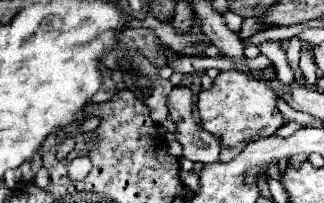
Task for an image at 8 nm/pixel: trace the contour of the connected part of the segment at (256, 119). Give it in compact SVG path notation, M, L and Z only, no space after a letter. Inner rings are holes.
M267 66L265 70L261 70L259 76L249 76L249 74L243 74L243 72L221 72L213 86L209 90L201 90L199 94L199 100L197 100L197 108L199 108L199 114L201 114L201 124L207 132L215 134L221 138L221 162L229 162L233 160L243 148L247 142L255 140L255 138L263 138L263 136L273 136L281 126L283 126L283 116L277 108L277 94L275 90L271 88L271 80L275 78L275 68L273 66Z

